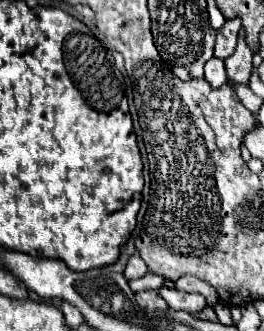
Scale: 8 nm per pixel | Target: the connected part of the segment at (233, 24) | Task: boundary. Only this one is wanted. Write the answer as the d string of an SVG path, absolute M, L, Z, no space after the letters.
M232 18L232 20L226 20L226 24L218 30L216 46L214 46L214 56L216 58L224 60L224 58L234 54L234 50L236 50L236 36L238 36L240 24L242 24L240 18Z

